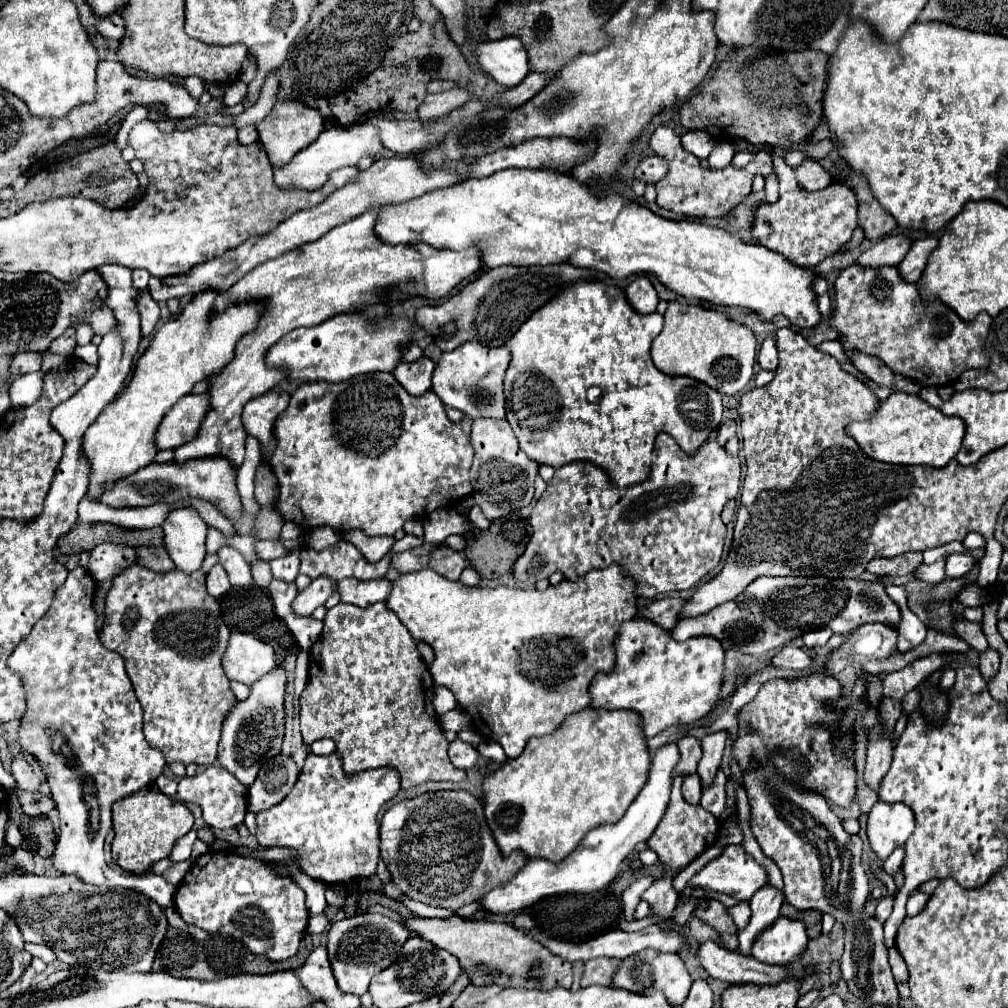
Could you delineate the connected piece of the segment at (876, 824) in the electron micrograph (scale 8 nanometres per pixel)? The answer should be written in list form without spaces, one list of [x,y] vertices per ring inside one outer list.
[[[875,802],[867,814],[867,838],[871,850],[887,860],[889,854],[901,846],[915,830],[915,816],[905,804]]]

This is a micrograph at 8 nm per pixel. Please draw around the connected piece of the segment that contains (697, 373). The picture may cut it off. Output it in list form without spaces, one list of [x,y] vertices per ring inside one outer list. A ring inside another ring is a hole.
[[[671,300],[663,330],[651,344],[651,356],[661,372],[671,376],[693,376],[717,392],[731,396],[743,390],[753,376],[755,336],[749,326],[727,318],[723,312]]]

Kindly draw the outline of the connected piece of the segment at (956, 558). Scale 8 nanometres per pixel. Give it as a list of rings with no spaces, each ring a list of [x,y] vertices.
[[[951,552],[945,556],[945,576],[961,578],[971,570],[973,562],[975,560],[969,556],[969,552]]]

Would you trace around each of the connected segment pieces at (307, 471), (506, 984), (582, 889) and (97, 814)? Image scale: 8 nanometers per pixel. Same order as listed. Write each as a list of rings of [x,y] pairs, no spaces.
[[[369,372],[369,374],[361,374],[355,376],[351,380],[339,382],[339,384],[329,384],[329,382],[309,382],[309,384],[301,384],[293,396],[291,402],[285,410],[285,414],[279,416],[277,424],[275,424],[275,436],[277,436],[277,448],[273,452],[273,456],[267,460],[269,466],[273,466],[273,472],[279,480],[279,512],[283,514],[285,520],[297,522],[303,530],[313,530],[317,526],[331,526],[335,530],[341,528],[341,532],[359,528],[369,536],[393,536],[397,530],[403,528],[403,524],[411,518],[421,520],[423,516],[431,514],[433,510],[441,508],[449,508],[451,504],[459,502],[465,496],[471,496],[473,486],[469,480],[469,468],[471,468],[471,458],[473,458],[473,446],[469,442],[469,426],[471,420],[465,418],[463,422],[455,424],[447,418],[445,414],[445,404],[437,398],[437,394],[433,394],[431,390],[421,394],[421,396],[411,396],[393,376],[393,372]]]
[[[407,916],[401,924],[415,932],[419,938],[431,942],[437,948],[447,950],[449,954],[457,956],[461,970],[469,974],[473,986],[503,986],[503,988],[539,988],[539,990],[553,990],[557,986],[571,988],[571,964],[557,954],[551,954],[543,944],[529,938],[523,930],[517,930],[511,924],[497,924],[487,920],[467,920],[463,916],[449,916],[449,918],[421,918],[421,916]]]
[[[663,744],[657,748],[649,780],[645,788],[639,792],[635,802],[629,806],[625,816],[615,824],[601,824],[585,834],[585,838],[579,842],[579,846],[561,862],[551,862],[543,858],[531,858],[523,870],[503,888],[491,890],[485,898],[481,898],[481,904],[485,910],[493,914],[509,914],[521,908],[527,908],[535,902],[539,902],[545,896],[555,894],[591,894],[607,888],[615,876],[619,874],[619,868],[623,860],[637,848],[639,842],[647,842],[655,828],[659,826],[671,794],[671,782],[673,782],[673,770],[679,762],[679,750],[675,744]]]
[[[79,566],[71,570],[65,584],[57,588],[49,610],[35,622],[31,634],[23,638],[9,656],[7,666],[21,676],[27,700],[27,708],[17,730],[17,746],[21,754],[31,754],[37,758],[57,804],[61,832],[53,854],[53,866],[65,874],[79,876],[87,884],[115,884],[115,888],[133,888],[155,900],[159,906],[169,908],[173,906],[175,886],[167,884],[157,874],[119,874],[107,866],[103,856],[103,842],[111,830],[113,802],[145,788],[147,784],[153,784],[165,766],[165,758],[159,750],[149,748],[143,738],[143,710],[125,672],[123,658],[117,652],[103,648],[99,642],[93,590],[95,580],[85,568]]]

